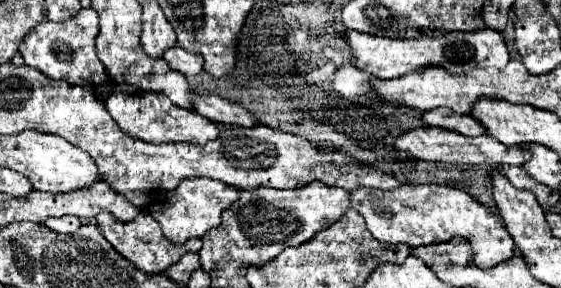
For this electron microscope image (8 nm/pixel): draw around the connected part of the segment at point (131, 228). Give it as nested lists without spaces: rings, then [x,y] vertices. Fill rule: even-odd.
[[[100,212],[96,216],[96,224],[100,228],[100,232],[104,234],[104,238],[130,262],[134,262],[140,270],[144,272],[164,272],[166,268],[170,268],[170,264],[176,264],[184,254],[188,252],[198,252],[202,242],[200,240],[188,240],[186,244],[170,244],[170,240],[166,240],[162,236],[162,230],[158,228],[156,222],[150,222],[150,214],[148,212],[140,212],[136,216],[136,220],[132,222],[118,222],[114,216],[110,216],[108,212]]]

